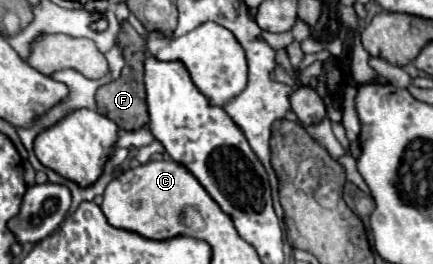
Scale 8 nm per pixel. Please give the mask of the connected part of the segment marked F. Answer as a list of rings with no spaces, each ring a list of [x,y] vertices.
[[[124,20],[120,26],[118,46],[122,48],[122,54],[126,58],[126,66],[124,66],[122,76],[118,80],[112,80],[112,82],[98,88],[96,106],[98,106],[100,114],[110,118],[118,126],[122,126],[126,130],[138,130],[144,124],[148,124],[148,108],[146,108],[146,94],[144,94],[144,82],[142,82],[146,46],[144,46],[144,38],[140,38],[140,34],[130,26],[128,20]]]

